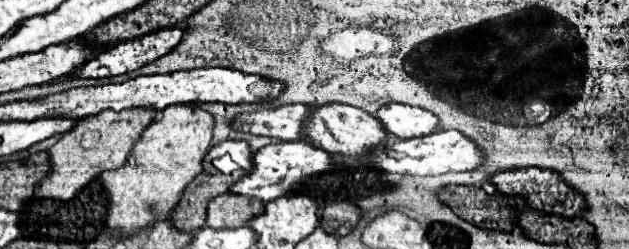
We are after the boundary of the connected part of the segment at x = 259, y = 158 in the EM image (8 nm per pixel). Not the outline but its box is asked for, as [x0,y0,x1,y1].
[230,141,334,201]

